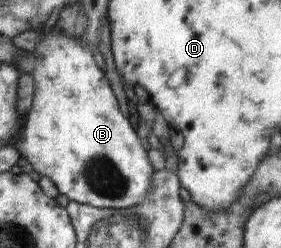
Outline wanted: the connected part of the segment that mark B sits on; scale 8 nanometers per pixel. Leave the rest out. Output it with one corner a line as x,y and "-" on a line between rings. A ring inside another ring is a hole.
53,27
49,33
43,35
42,32
34,55
37,62
30,75
35,83
35,92
30,111
21,127
21,138
16,145
21,157
32,165
38,175
51,179
59,193
66,195
70,202
115,211
138,205
151,190
154,166
146,157
146,148
142,147
138,134
128,123
129,119
124,119
120,113
108,79
98,69
88,47

